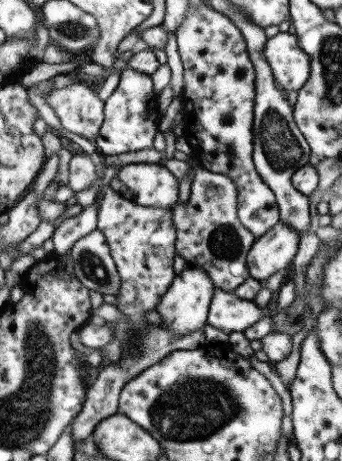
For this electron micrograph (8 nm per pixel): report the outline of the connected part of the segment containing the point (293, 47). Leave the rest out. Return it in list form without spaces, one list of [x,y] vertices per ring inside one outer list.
[[[280,31],[267,39],[263,54],[272,68],[274,79],[286,91],[300,91],[311,76],[310,59],[302,51],[293,31]]]

